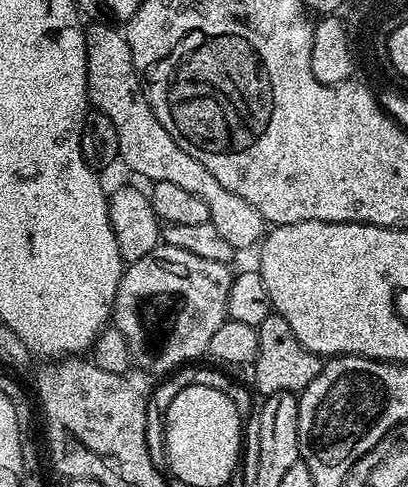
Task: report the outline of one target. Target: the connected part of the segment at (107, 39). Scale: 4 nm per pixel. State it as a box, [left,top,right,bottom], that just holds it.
[85,23,265,251]

